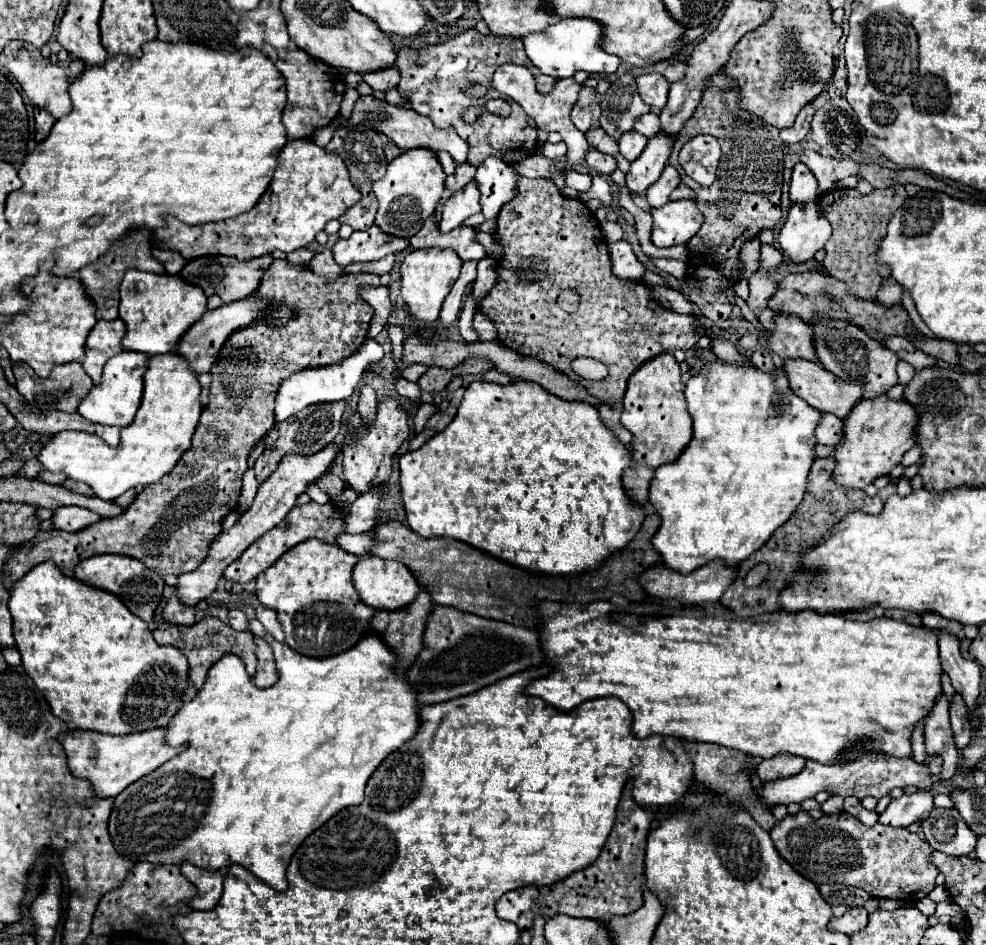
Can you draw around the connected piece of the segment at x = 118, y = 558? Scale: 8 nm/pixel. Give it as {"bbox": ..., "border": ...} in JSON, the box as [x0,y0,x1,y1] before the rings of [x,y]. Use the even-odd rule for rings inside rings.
{"bbox":[75,555,163,623],"border":[[[95,555],[89,557],[85,561],[81,561],[75,567],[75,579],[105,589],[109,593],[115,593],[117,597],[123,599],[123,603],[129,607],[131,613],[135,613],[137,617],[141,617],[147,623],[153,623],[155,619],[155,609],[163,597],[163,579],[149,571],[149,567],[145,567],[145,563],[141,563],[139,559],[133,557],[125,557],[125,555]]]}

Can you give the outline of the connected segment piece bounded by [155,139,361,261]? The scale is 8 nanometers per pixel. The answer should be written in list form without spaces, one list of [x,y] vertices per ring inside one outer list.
[[[295,139],[295,141],[289,141],[281,149],[281,153],[277,157],[277,167],[275,167],[273,179],[271,179],[267,191],[261,195],[261,199],[257,201],[257,205],[251,211],[241,213],[227,221],[205,223],[205,225],[197,225],[197,227],[185,225],[175,217],[167,217],[169,219],[167,225],[155,231],[155,241],[163,241],[165,249],[173,249],[173,251],[181,253],[185,259],[203,257],[203,255],[231,255],[231,257],[237,257],[239,261],[249,261],[253,257],[269,255],[275,249],[289,253],[289,251],[297,251],[297,249],[309,245],[315,239],[315,235],[325,229],[327,221],[339,219],[345,213],[345,209],[355,205],[359,199],[361,199],[361,193],[351,183],[345,161],[337,153],[327,153],[323,147],[317,147],[311,139]]]

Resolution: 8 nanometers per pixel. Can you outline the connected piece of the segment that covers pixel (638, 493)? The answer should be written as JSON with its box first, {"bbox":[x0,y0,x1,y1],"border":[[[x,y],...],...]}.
{"bbox":[621,353,691,503],"border":[[[661,353],[649,361],[645,361],[627,383],[627,391],[623,397],[623,415],[621,415],[623,427],[627,427],[633,437],[633,459],[637,465],[643,467],[631,467],[625,471],[625,489],[631,495],[631,499],[645,503],[649,493],[649,481],[653,477],[653,471],[657,465],[669,463],[679,457],[683,447],[691,439],[691,417],[685,409],[683,399],[683,383],[681,383],[681,369],[675,361],[673,353]]]}

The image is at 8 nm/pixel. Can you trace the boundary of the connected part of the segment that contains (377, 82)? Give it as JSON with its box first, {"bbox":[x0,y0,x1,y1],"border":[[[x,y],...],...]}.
{"bbox":[363,65,401,91],"border":[[[393,65],[393,67],[385,67],[381,71],[369,71],[369,73],[363,73],[363,79],[365,83],[369,83],[373,89],[377,91],[389,91],[393,87],[397,87],[399,79],[401,79],[401,73],[399,69]]]}

